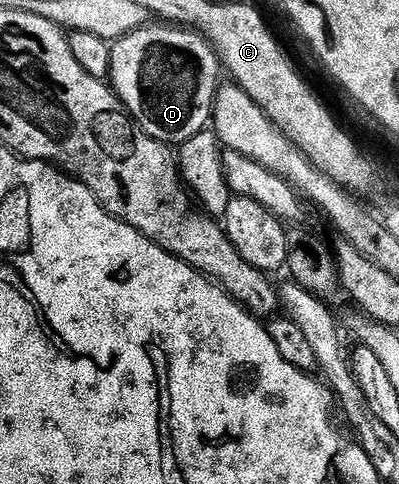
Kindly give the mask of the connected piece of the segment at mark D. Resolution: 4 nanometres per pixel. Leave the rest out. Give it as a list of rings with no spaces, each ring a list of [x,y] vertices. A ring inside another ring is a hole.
[[[146,25],[112,44],[111,86],[121,98],[121,104],[126,111],[133,116],[134,123],[149,139],[158,139],[160,143],[170,145],[180,145],[210,126],[215,114],[217,89],[223,82],[223,68],[216,51],[196,31],[170,29],[165,25],[153,26]],[[160,43],[173,43],[177,51],[165,51],[165,47],[161,47]],[[185,47],[193,47],[193,55],[197,55],[197,59],[193,59],[193,65],[190,68],[186,67],[189,59],[185,59]],[[172,55],[177,55],[177,69],[174,68]]]

